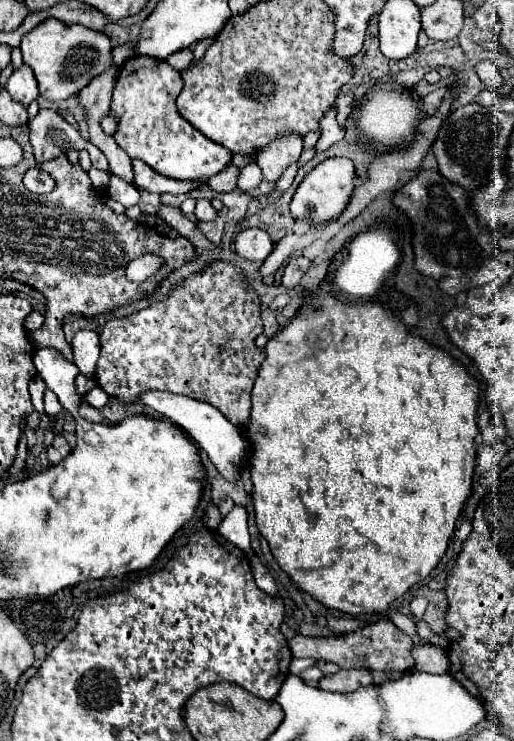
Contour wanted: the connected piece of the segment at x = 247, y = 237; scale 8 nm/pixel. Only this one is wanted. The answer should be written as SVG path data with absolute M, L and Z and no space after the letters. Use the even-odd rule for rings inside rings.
M245 228L235 236L235 250L239 256L253 260L253 262L263 262L271 252L273 252L273 242L267 236L267 232L259 228Z

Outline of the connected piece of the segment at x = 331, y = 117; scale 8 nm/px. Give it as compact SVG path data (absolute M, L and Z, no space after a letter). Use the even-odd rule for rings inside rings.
M335 104L331 106L331 110L327 110L327 114L323 114L323 118L319 120L319 126L321 126L321 138L315 146L317 152L327 150L331 144L339 142L345 136L345 128L339 126L335 120Z

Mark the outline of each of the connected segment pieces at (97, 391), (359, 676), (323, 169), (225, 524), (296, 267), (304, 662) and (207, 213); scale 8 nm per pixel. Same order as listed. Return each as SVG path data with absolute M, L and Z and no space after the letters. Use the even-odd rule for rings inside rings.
M99 386L88 391L84 398L88 404L97 408L103 408L109 402L109 396Z
M339 670L337 674L323 676L319 686L329 692L353 692L361 686L371 686L373 676L369 670Z
M327 158L317 164L299 184L293 200L291 200L291 214L297 220L311 220L313 224L327 224L335 220L347 206L351 192L355 188L355 166L347 158Z
M235 506L219 524L219 534L223 534L231 544L251 554L249 532L247 532L247 512L243 506Z
M305 256L291 258L291 260L287 262L287 266L285 266L285 272L283 272L283 286L285 286L285 288L295 288L295 286L301 282L303 274L309 270L311 264L313 264L313 262L311 262L309 258L305 258Z
M293 658L291 660L291 674L301 674L303 670L307 670L307 668L311 668L311 666L315 666L317 662L315 660L311 660L311 658Z
M197 200L195 218L197 220L215 220L217 218L217 212L213 210L213 206L211 206L209 200Z

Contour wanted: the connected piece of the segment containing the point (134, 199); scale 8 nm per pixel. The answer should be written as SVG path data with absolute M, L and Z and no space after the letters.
M109 174L109 176L111 176L111 178L109 178L109 188L107 188L109 198L121 202L125 208L139 204L139 190L137 190L133 184L123 182L121 178L117 178L117 176L113 176L113 174Z

